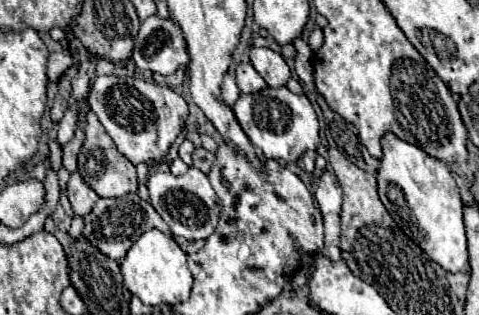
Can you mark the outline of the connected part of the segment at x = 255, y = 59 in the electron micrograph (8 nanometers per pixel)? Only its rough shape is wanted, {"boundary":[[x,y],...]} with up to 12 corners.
{"boundary":[[250,48],[250,62],[270,88],[290,80],[288,64],[270,48]]}

